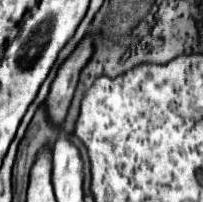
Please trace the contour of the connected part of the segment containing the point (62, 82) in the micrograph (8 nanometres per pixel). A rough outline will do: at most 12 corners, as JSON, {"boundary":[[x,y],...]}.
{"boundary":[[85,35],[59,67],[47,97],[47,113],[65,119],[79,73],[93,53]]}

